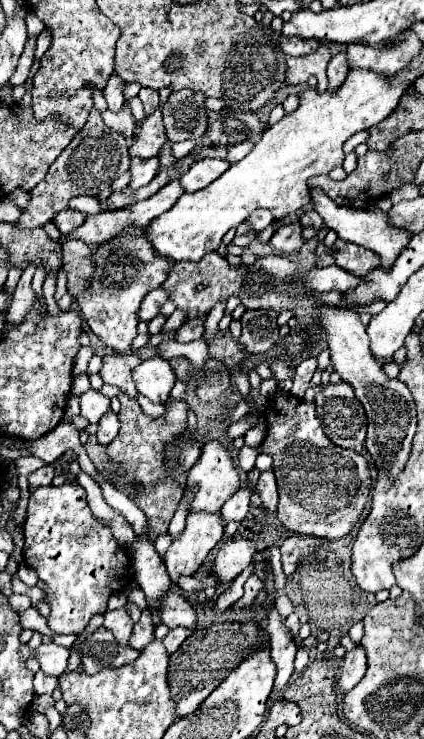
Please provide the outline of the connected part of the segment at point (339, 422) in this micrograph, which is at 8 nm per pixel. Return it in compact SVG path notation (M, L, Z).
M328 384L316 396L316 414L324 434L336 446L362 452L366 440L366 414L350 384Z

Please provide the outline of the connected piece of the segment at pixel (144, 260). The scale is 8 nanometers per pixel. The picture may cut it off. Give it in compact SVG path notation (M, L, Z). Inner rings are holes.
M126 230L124 234L116 236L110 242L104 242L94 256L96 262L96 272L90 280L92 290L84 292L78 296L78 306L84 314L86 324L90 330L102 340L102 344L118 354L130 352L130 344L136 336L136 326L138 326L138 308L142 298L154 290L160 288L164 278L168 276L172 268L172 260L158 256L150 242L144 238L142 230Z

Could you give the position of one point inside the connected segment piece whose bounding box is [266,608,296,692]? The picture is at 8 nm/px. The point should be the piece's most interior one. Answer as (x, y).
(282, 650)

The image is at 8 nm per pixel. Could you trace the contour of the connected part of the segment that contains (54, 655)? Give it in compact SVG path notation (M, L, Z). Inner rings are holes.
M48 642L48 644L40 644L34 652L34 658L40 662L40 670L48 676L60 676L64 674L66 666L68 666L68 656L70 656L70 650L68 648L62 648L54 642Z

